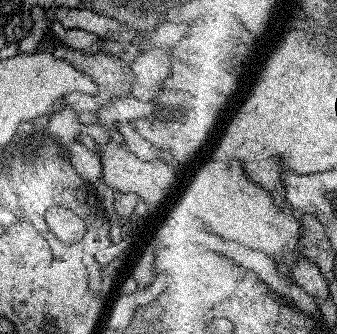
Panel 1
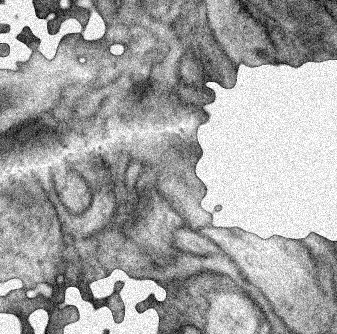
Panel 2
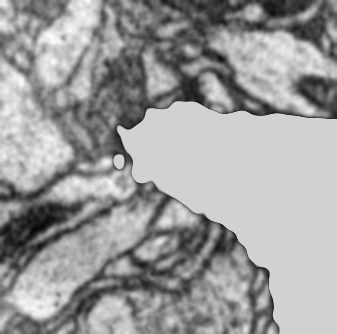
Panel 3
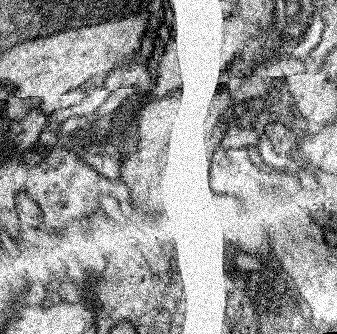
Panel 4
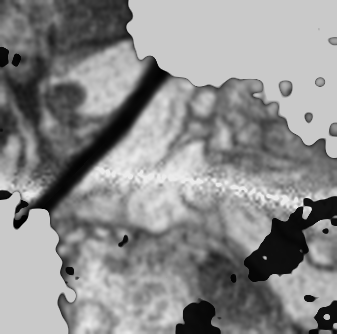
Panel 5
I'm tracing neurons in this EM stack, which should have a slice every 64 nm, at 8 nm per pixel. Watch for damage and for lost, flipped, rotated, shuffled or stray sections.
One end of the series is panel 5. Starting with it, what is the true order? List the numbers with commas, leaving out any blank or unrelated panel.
5, 4, 3, 2, 1

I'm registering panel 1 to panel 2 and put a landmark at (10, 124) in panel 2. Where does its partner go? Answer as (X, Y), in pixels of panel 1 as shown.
(12, 134)

